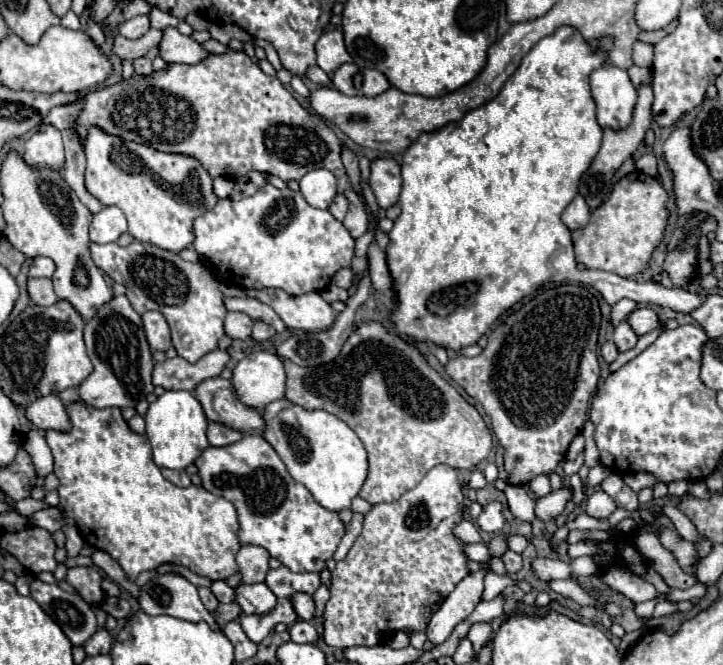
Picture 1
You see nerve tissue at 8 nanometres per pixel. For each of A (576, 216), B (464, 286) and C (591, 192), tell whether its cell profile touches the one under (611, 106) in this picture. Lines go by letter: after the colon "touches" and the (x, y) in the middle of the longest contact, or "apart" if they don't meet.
A: apart
B: touches (593, 97)
C: touches (631, 119)

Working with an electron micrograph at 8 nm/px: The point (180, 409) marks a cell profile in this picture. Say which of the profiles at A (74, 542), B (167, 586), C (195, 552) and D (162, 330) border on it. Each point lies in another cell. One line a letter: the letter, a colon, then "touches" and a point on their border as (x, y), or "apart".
A: apart
B: apart
C: touches (151, 451)
D: apart

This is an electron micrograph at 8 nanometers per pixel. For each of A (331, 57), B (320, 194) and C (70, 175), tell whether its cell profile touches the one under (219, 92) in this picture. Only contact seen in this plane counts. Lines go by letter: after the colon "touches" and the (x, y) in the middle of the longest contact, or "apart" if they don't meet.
A: apart
B: touches (317, 169)
C: touches (78, 138)

